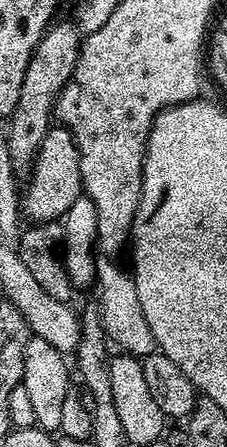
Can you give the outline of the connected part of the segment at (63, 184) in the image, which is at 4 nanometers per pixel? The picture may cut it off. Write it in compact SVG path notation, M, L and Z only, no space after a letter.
M49 128L46 138L42 138L42 146L38 150L28 178L28 189L25 192L23 189L18 200L27 219L29 216L32 222L44 226L49 223L47 220L59 221L70 210L70 206L74 206L76 199L82 195L82 174L78 146L67 128Z

